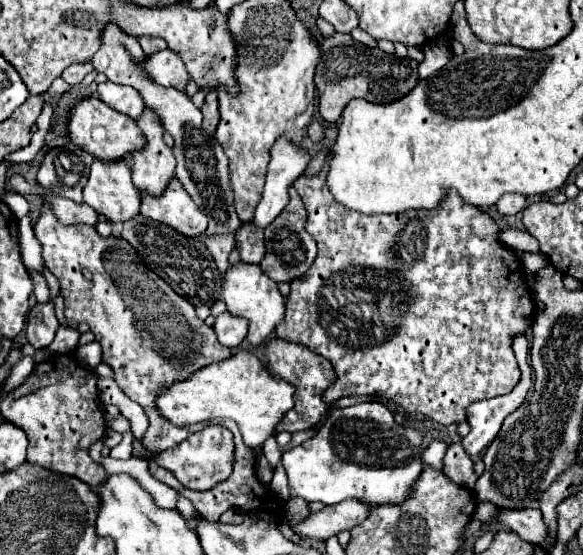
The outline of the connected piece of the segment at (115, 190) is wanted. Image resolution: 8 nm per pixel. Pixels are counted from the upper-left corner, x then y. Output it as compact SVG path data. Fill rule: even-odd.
M119 158L119 160L93 160L91 164L91 172L89 172L89 180L83 188L83 200L87 204L91 204L99 214L105 214L107 220L111 222L125 222L133 216L139 214L141 208L141 196L131 180L131 168L129 168L129 160L127 158Z

